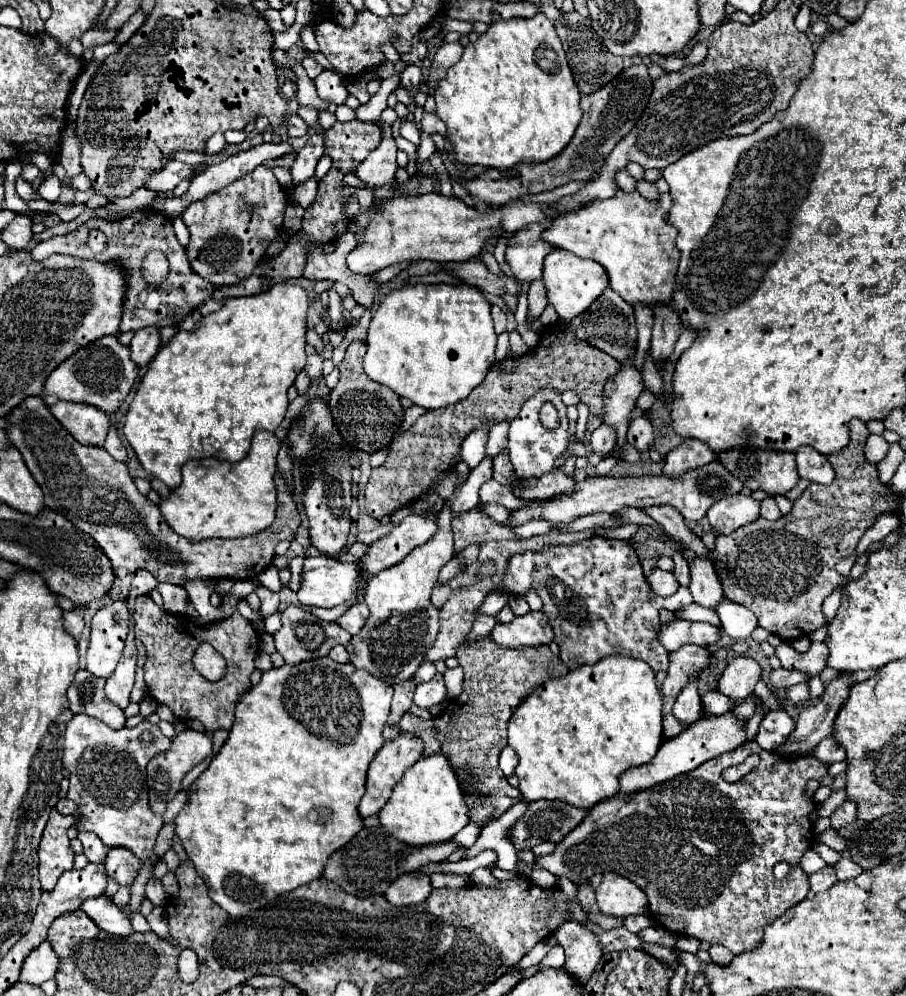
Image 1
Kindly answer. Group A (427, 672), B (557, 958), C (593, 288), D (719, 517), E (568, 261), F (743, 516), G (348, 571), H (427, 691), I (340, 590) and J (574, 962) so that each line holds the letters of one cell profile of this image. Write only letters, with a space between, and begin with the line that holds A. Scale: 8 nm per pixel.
A
B
C E
D F
G I
H
J

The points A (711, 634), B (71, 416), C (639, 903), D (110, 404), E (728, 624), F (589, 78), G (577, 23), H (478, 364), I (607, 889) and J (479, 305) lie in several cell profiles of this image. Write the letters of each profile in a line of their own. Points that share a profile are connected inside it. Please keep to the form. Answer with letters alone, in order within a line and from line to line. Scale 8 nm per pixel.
A
B
C I
D
E
F G
H J

